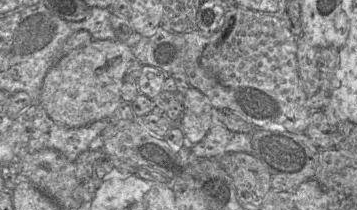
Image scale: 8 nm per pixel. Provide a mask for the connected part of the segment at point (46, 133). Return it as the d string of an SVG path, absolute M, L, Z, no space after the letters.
M38 100L33 103L37 104L37 110L27 145L30 154L43 149L54 149L74 162L88 149L102 150L101 134L109 124L108 119L84 127L71 128L53 121Z

